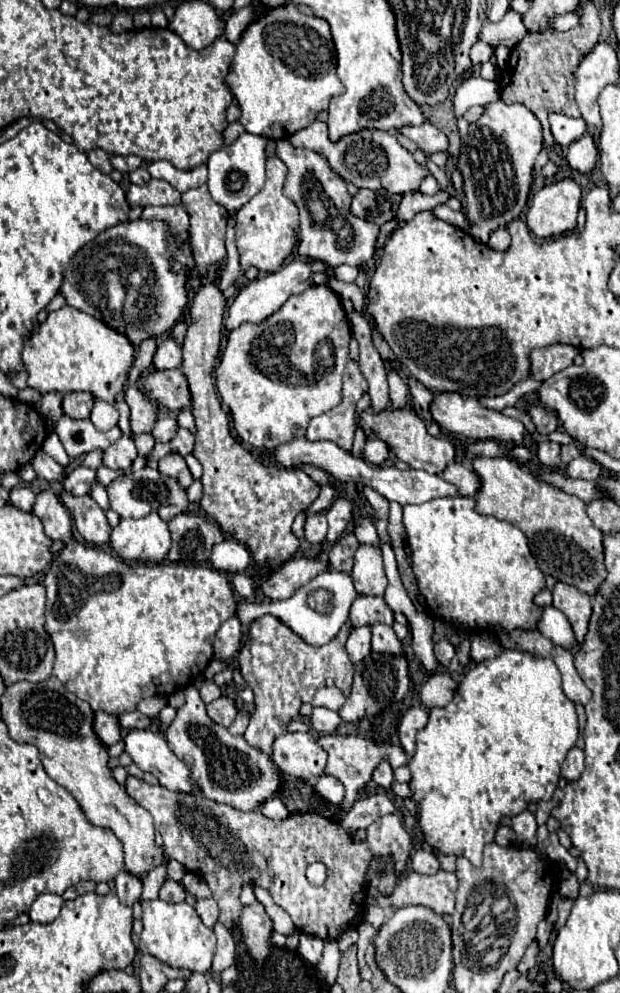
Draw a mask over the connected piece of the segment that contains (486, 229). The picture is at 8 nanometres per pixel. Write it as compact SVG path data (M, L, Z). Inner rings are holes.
M496 101L486 105L486 113L478 119L478 125L470 125L466 149L470 165L470 175L462 175L468 219L466 231L476 241L488 243L490 233L516 219L528 203L534 161L542 151L542 125L524 105Z

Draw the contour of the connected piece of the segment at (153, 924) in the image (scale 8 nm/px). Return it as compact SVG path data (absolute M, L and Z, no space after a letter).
M162 899L142 901L142 923L144 931L140 935L140 951L148 951L162 963L180 969L197 968L196 972L205 974L211 969L216 935L208 929L198 913L188 903L166 903Z

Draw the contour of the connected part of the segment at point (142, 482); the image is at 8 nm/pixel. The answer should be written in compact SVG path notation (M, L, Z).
M144 467L140 471L114 479L108 485L108 497L110 497L110 507L120 517L132 517L132 519L142 519L150 513L158 513L164 521L170 521L176 515L186 513L190 505L186 489L174 477L166 477L158 469L152 469L152 467Z

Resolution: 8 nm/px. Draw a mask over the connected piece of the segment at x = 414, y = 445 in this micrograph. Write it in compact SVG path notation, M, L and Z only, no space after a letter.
M368 407L366 411L362 411L356 417L356 421L358 421L358 427L366 433L366 437L372 431L380 441L384 441L394 451L398 461L408 463L412 469L424 469L428 473L440 475L444 471L444 467L454 461L454 445L446 439L428 435L423 420L408 407L404 407L404 409L386 407L380 413L376 413L376 411L372 411L372 407Z

